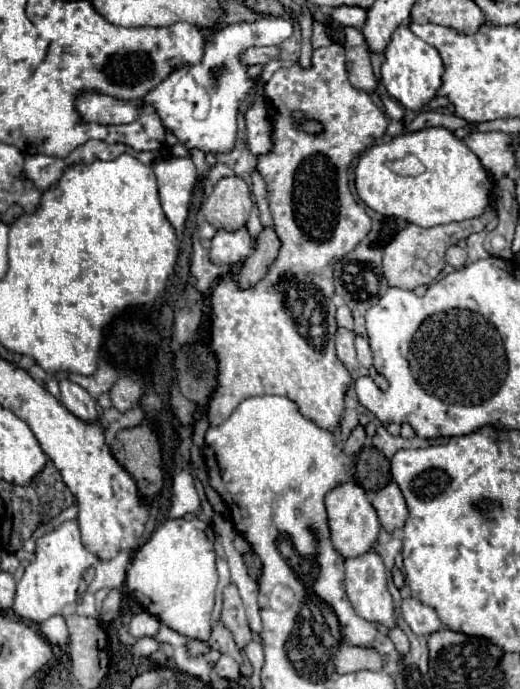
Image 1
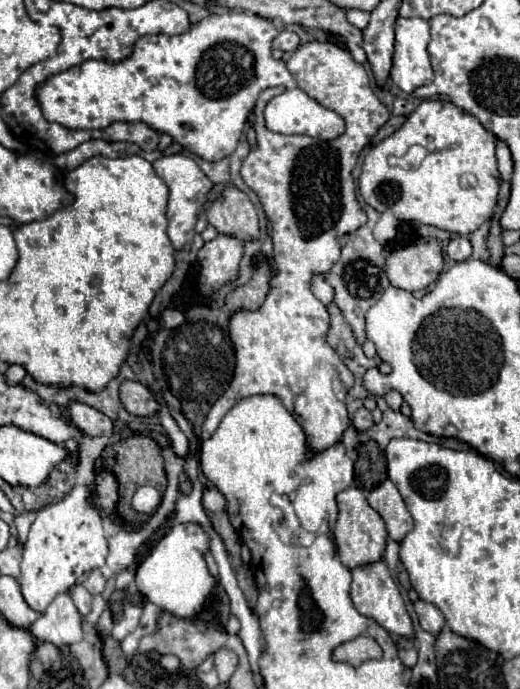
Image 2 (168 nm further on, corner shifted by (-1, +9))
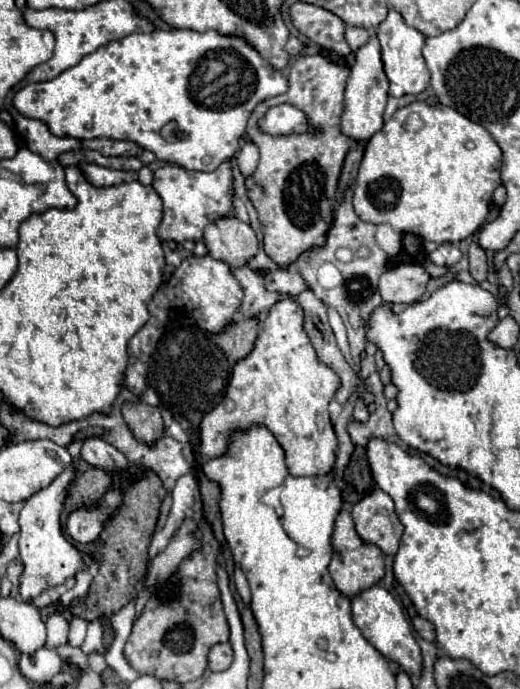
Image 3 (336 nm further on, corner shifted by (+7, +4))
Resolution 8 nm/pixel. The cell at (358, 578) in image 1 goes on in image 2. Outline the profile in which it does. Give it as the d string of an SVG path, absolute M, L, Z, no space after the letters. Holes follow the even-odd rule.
M384 560L372 562L372 564L364 564L364 566L356 566L352 568L352 590L350 590L352 602L356 606L356 610L368 618L374 618L380 626L384 626L388 632L396 634L396 636L404 636L404 638L412 638L414 630L412 630L412 620L404 608L402 596L386 568Z

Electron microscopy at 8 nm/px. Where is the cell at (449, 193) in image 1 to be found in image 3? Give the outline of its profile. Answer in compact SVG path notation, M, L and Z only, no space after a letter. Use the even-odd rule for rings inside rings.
M414 101L402 109L398 109L392 119L388 123L384 123L384 127L368 139L366 147L364 147L364 157L360 163L360 171L356 177L356 185L354 185L354 209L358 213L358 217L366 223L372 225L390 225L396 233L412 233L420 239L426 241L434 241L434 243L458 243L466 237L470 237L486 219L488 211L490 211L490 203L492 203L492 193L494 189L502 183L500 181L500 167L502 167L502 151L498 147L498 143L492 139L492 135L478 123L470 121L468 117L464 117L462 113L458 113L452 107L444 107L444 105L428 105L424 101Z

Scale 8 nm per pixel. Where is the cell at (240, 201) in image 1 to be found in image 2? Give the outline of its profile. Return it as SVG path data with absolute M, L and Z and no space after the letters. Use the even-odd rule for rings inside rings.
M226 186L216 200L206 208L208 222L220 234L232 234L240 240L258 238L258 216L246 196L236 186Z

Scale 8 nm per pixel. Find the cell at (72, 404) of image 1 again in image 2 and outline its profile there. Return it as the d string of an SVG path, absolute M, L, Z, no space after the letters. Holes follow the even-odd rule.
M72 400L68 406L68 416L72 424L76 424L88 436L112 436L112 420L84 402Z

